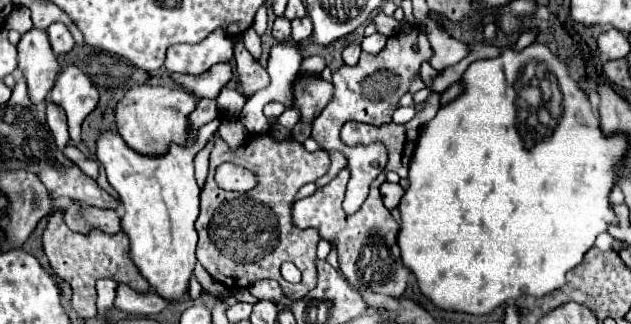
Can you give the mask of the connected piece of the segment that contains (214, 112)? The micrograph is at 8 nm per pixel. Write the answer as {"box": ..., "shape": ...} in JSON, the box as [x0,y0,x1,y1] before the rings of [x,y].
{"box":[190,98,220,142],"shape":[[[202,98],[196,106],[196,110],[190,114],[190,124],[192,124],[192,136],[190,136],[190,142],[196,140],[196,132],[210,120],[218,118],[220,116],[220,110],[216,106],[216,100],[206,100]]]}

